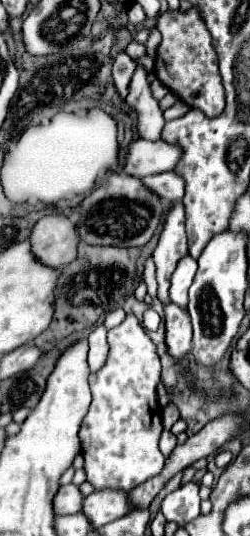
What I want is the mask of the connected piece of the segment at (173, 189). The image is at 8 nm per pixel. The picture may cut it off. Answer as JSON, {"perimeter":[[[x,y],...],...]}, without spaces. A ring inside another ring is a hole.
{"perimeter":[[[173,171],[149,175],[143,181],[147,189],[153,189],[153,193],[157,193],[161,199],[167,199],[171,203],[181,201],[185,195],[185,181]]]}

